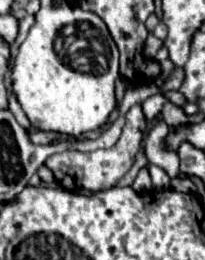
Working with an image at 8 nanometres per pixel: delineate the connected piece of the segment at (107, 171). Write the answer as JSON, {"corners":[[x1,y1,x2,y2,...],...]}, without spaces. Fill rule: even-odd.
{"corners":[[134,104,126,114,126,124,122,128,122,136,118,138,118,142,112,148,94,150,94,152,64,150,64,152,52,154,46,162,46,166,54,172,56,182,62,184,64,190,80,190,80,188,108,190,108,188,116,186,116,182,130,170,130,166,134,162,134,156,140,148,140,138,142,138,144,128,146,128,146,116,142,112,142,104]]}

